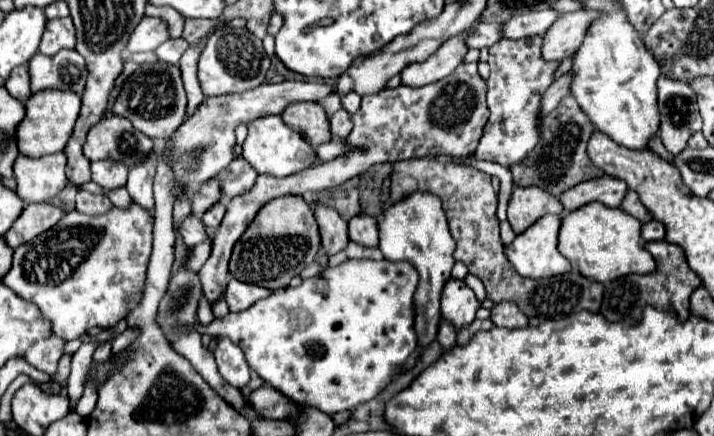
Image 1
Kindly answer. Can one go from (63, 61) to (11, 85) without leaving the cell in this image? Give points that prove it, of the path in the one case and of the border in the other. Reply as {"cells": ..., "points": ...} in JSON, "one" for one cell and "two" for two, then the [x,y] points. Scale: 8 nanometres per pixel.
{"cells":"two","points":[[28,65],[31,78],[31,89],[33,93]]}

